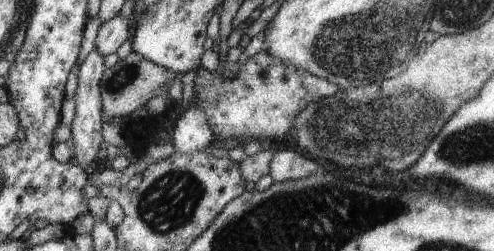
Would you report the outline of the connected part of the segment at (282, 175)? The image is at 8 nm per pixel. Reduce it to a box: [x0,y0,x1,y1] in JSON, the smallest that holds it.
[269,150,320,183]

